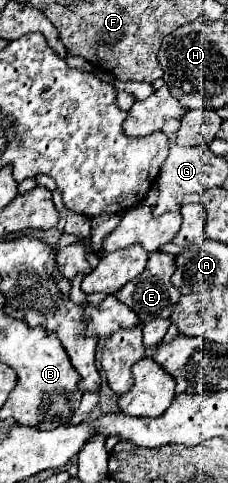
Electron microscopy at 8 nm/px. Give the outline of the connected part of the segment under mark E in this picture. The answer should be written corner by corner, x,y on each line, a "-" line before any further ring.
149,253
149,261
147,267
141,275
137,275
135,279
131,279
127,285
123,285
117,291
117,299
125,305
129,305
143,323
149,323
153,319
169,319
181,293
175,291
173,283
171,283
171,275
175,273
175,257
169,253

